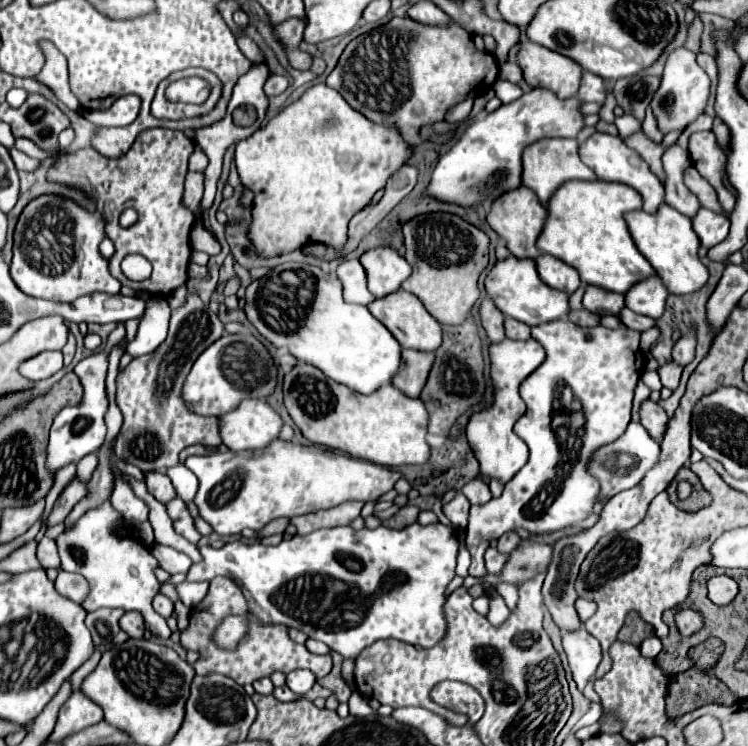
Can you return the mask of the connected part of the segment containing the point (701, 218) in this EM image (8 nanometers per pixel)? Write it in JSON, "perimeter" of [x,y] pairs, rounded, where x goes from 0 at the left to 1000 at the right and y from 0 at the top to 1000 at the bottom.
{"perimeter":[[[937,279],[926,292],[926,308],[932,311],[937,330],[953,332],[956,327],[967,324],[975,314],[975,292],[964,284],[953,284],[945,279]]]}

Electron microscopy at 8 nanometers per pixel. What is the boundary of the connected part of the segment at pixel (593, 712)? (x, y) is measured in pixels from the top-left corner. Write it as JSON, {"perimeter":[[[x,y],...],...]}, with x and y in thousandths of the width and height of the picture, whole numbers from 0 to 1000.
{"perimeter":[[[793,941],[790,946],[787,946],[787,952],[782,954],[782,960],[769,971],[769,976],[766,979],[771,979],[771,976],[779,976],[779,973],[790,973],[790,971],[795,971],[801,962],[803,962],[803,944],[798,944],[798,941]]]}

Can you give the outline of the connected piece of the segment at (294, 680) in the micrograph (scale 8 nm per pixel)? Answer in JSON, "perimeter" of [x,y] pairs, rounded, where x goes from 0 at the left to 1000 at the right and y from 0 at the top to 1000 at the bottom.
{"perimeter":[[[392,898],[384,903],[384,920],[397,930],[413,928],[418,917],[421,917],[421,903],[413,898]]]}

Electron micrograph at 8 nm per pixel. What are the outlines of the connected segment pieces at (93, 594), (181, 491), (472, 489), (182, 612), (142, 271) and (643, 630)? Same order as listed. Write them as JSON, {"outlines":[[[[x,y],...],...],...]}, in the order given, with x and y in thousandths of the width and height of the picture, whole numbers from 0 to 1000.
{"outlines":[[[[140,670],[135,678],[116,684],[95,708],[84,710],[76,718],[82,764],[106,767],[119,780],[119,796],[111,804],[111,815],[116,820],[127,820],[130,815],[183,818],[191,823],[197,845],[223,858],[229,845],[221,828],[213,826],[202,812],[205,799],[215,788],[207,772],[213,753],[189,724],[172,716],[156,716],[156,702],[162,694],[164,692],[148,678],[148,670]]],[[[245,622],[231,625],[231,627],[223,630],[223,638],[229,641],[229,646],[231,646],[234,657],[237,657],[237,665],[245,673],[258,673],[261,670],[266,643],[263,643],[263,638],[258,633],[253,633],[253,627],[247,627]]],[[[630,643],[624,651],[619,651],[616,660],[624,665],[630,676],[651,676],[656,670],[654,651],[646,643]]],[[[235,806],[233,808],[233,819],[237,822],[238,843],[241,847],[245,847],[253,838],[253,823],[255,818],[242,806]]],[[[178,340],[166,346],[162,361],[172,375],[194,375],[202,370],[203,355],[194,345]]],[[[841,820],[833,836],[833,845],[828,847],[828,858],[833,861],[846,861],[846,863],[857,863],[862,855],[868,855],[876,850],[873,839],[868,839],[852,820]]]]}

